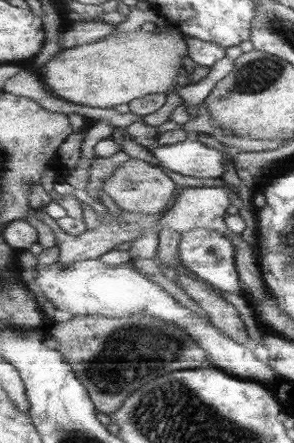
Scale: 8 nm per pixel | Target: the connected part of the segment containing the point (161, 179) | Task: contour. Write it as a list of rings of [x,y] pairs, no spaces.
[[[132,158],[117,167],[114,173],[104,179],[103,191],[124,211],[140,215],[159,215],[168,207],[176,193],[176,183],[162,171],[152,166],[148,161]]]

